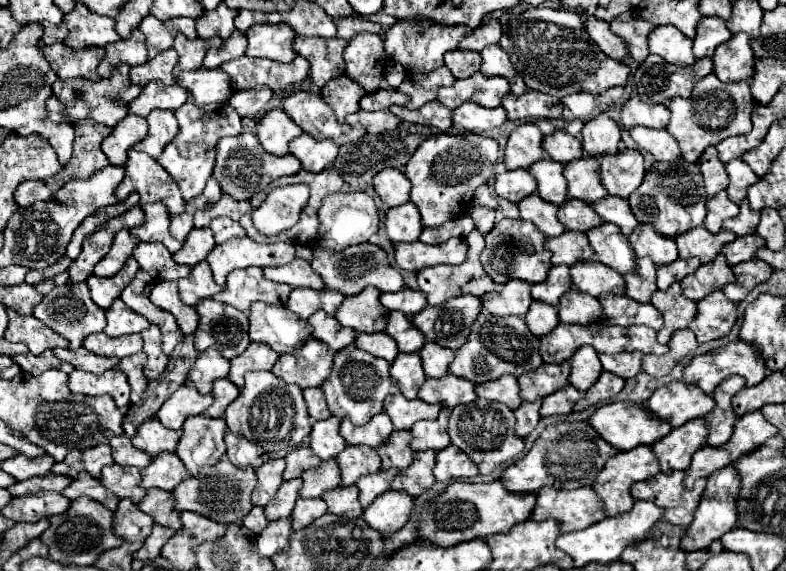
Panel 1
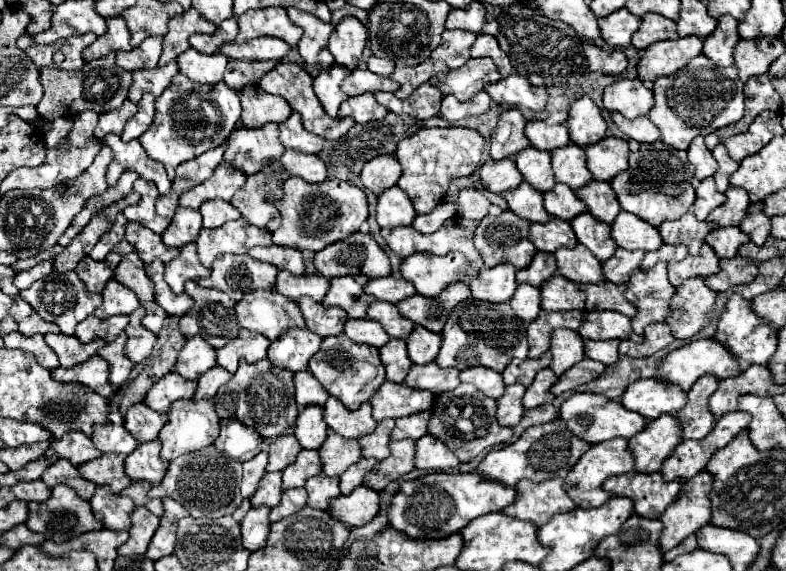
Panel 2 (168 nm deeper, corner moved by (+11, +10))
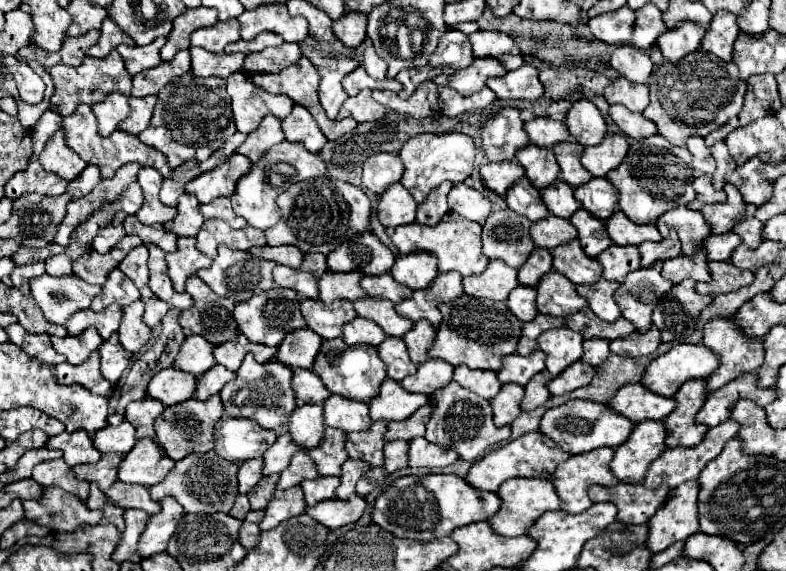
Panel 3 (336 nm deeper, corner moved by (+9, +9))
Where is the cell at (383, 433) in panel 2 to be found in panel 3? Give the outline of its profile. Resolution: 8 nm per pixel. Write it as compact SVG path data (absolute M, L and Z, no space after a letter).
M377 420L365 432L351 432L345 440L345 450L349 458L359 458L369 466L383 464L383 432L387 430L387 422Z

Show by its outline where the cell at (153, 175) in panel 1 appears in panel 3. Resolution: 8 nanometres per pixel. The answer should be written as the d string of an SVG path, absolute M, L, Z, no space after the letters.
M81 104L75 114L65 116L63 122L61 122L61 128L63 128L63 132L65 132L67 144L69 144L87 164L95 164L95 166L99 168L99 172L101 172L101 178L111 178L111 176L115 176L115 172L117 172L123 164L127 164L127 162L139 162L141 166L153 166L153 168L157 168L157 170L163 174L163 178L171 176L171 172L173 172L173 170L169 168L165 156L163 156L159 150L143 144L135 134L123 132L123 130L115 130L115 132L113 132L111 136L107 136L107 138L99 136L97 128L95 128L95 114L91 112L91 106L87 106L87 104Z

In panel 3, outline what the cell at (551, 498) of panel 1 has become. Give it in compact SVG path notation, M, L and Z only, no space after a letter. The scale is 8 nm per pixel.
M515 478L515 480L507 480L499 486L497 496L501 498L501 508L495 516L491 516L487 522L489 526L501 534L501 536L519 536L519 534L527 534L527 528L547 510L559 510L559 496L553 488L553 484L549 480L537 480L537 478Z

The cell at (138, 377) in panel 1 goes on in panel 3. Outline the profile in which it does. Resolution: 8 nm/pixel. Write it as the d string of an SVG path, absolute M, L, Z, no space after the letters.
M113 334L109 340L105 340L99 346L99 356L101 356L101 374L103 374L103 378L107 378L111 384L117 384L117 380L121 378L121 374L129 366L133 354L129 350L125 350L119 344L117 334Z

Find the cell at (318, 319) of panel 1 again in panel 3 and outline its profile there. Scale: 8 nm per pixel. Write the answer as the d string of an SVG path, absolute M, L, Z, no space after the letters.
M313 298L301 300L301 314L307 326L321 338L341 336L343 324L351 322L357 316L353 304L347 300L335 300L333 304L323 304L321 300Z

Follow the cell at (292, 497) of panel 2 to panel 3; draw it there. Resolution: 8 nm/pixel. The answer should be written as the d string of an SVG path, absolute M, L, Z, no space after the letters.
M293 486L293 488L287 488L287 490L277 490L273 500L265 508L265 516L259 524L259 528L261 530L271 530L279 522L303 514L305 508L307 508L307 504L305 504L301 486Z

